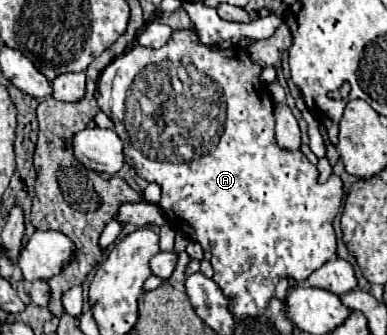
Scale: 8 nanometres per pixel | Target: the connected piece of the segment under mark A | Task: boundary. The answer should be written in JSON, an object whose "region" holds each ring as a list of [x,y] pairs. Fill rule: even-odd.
{"region":[[[175,30],[175,32],[171,34],[171,40],[169,40],[163,48],[151,50],[151,48],[143,48],[143,46],[135,44],[135,46],[129,48],[125,54],[121,54],[119,58],[115,58],[105,70],[103,70],[103,74],[101,74],[101,78],[99,78],[99,84],[97,84],[97,92],[99,92],[99,94],[97,94],[97,104],[99,104],[99,110],[105,112],[105,100],[107,100],[107,102],[109,102],[109,106],[107,106],[109,118],[115,120],[117,124],[123,124],[123,126],[125,126],[125,134],[127,134],[127,138],[125,138],[125,142],[123,142],[123,144],[125,144],[125,148],[123,148],[123,152],[125,152],[125,162],[127,162],[131,168],[135,168],[137,176],[145,178],[147,182],[157,182],[157,184],[161,186],[161,202],[159,202],[159,208],[165,212],[165,218],[167,218],[179,232],[183,232],[183,234],[191,236],[191,240],[199,242],[199,244],[203,246],[203,250],[209,250],[209,252],[211,252],[211,266],[213,266],[213,270],[215,270],[213,280],[219,284],[219,288],[221,288],[223,294],[227,296],[227,300],[229,300],[229,310],[231,310],[231,314],[233,314],[235,318],[241,318],[241,316],[261,316],[261,314],[265,314],[267,304],[269,304],[269,300],[275,296],[275,286],[277,286],[277,282],[279,282],[281,278],[289,278],[289,280],[295,280],[295,282],[305,282],[313,270],[321,268],[327,260],[331,260],[331,258],[337,254],[337,238],[335,238],[335,230],[333,230],[333,220],[335,220],[335,216],[337,216],[337,212],[339,212],[339,208],[341,208],[341,200],[339,200],[339,184],[341,184],[341,178],[339,178],[337,174],[331,174],[331,178],[329,178],[325,184],[319,184],[319,170],[317,170],[315,164],[311,164],[311,162],[307,160],[307,156],[305,156],[303,152],[297,152],[297,150],[293,152],[293,150],[285,150],[285,148],[279,148],[279,146],[277,146],[277,140],[275,140],[275,116],[273,116],[273,106],[271,106],[273,100],[271,100],[267,88],[261,84],[261,78],[259,78],[259,76],[261,76],[261,66],[255,64],[255,60],[251,60],[251,56],[249,56],[241,46],[211,48],[211,46],[205,46],[205,44],[197,42],[197,36],[195,36],[193,30]],[[105,70],[115,70],[115,78],[113,78],[113,82],[111,82],[111,96],[105,96],[105,90],[107,90],[107,88],[105,88]]]}

